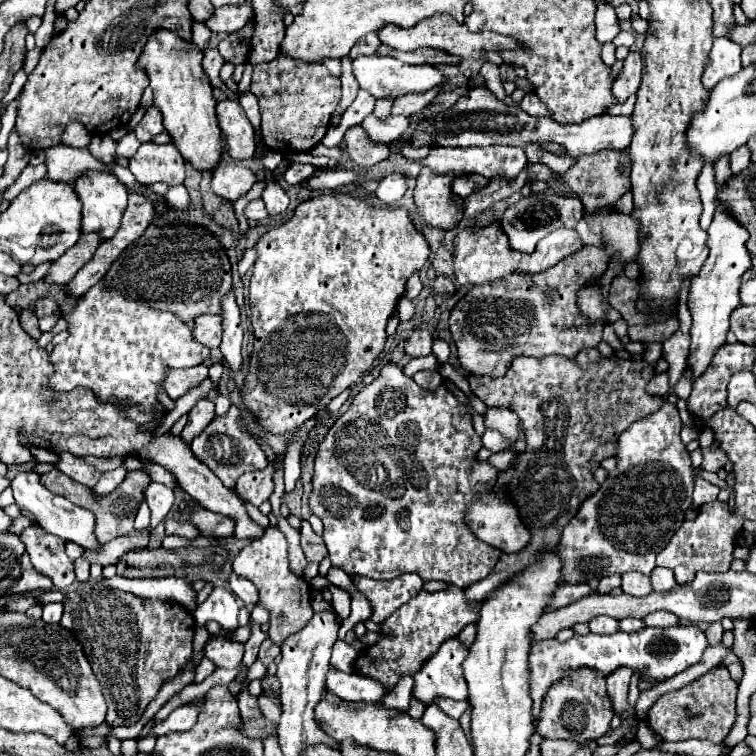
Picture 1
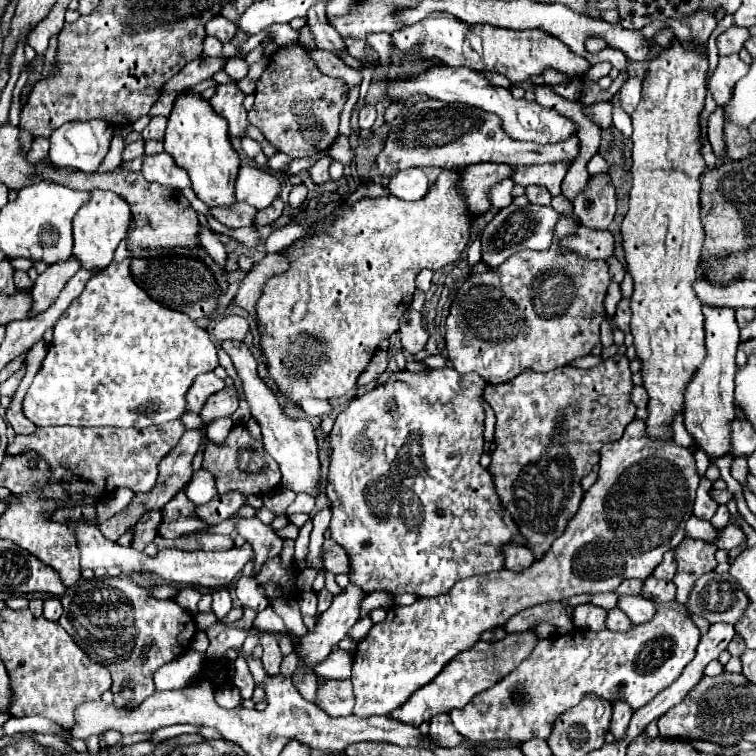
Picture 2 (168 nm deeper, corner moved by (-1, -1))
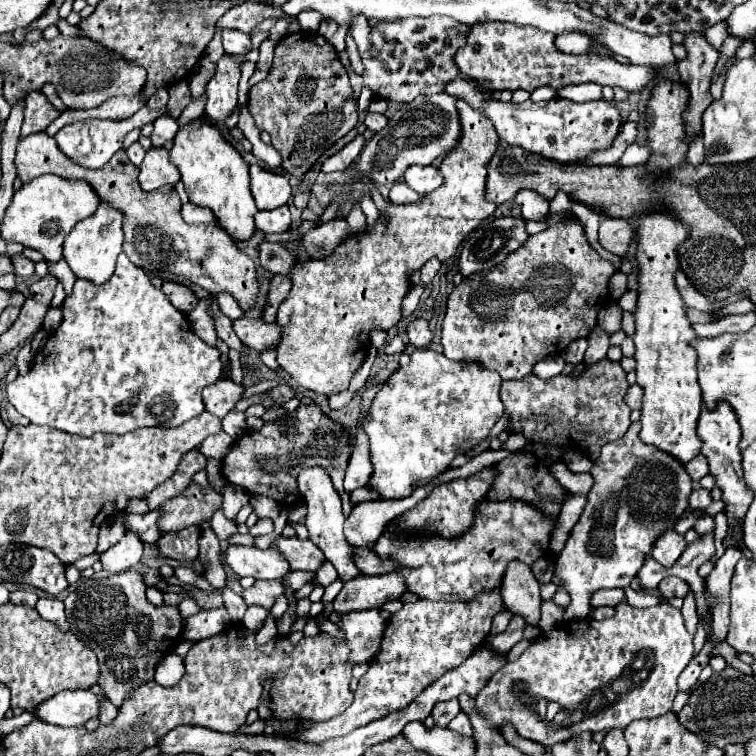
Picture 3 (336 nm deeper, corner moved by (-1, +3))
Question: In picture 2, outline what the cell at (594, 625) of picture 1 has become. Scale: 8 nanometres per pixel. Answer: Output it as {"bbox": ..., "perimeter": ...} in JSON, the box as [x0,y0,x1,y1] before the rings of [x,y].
{"bbox":[575,603,607,631],"perimeter":[[[587,603],[587,605],[577,605],[575,607],[575,625],[581,627],[581,629],[591,629],[591,631],[603,631],[607,625],[607,611],[593,605],[593,603]]]}

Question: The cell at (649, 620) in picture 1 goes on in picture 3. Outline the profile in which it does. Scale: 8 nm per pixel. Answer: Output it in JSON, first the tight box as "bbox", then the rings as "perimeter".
{"bbox":[591,589,625,607],"perimeter":[[[599,589],[599,593],[591,595],[591,605],[599,607],[599,605],[617,605],[621,599],[625,599],[623,589]]]}

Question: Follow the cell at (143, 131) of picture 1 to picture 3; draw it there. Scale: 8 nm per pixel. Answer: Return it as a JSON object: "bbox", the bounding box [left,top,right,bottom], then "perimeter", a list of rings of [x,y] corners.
{"bbox":[151,115,179,145],"perimeter":[[[169,115],[159,117],[157,121],[153,121],[153,125],[155,125],[155,129],[153,129],[153,133],[151,133],[151,143],[153,143],[153,145],[165,145],[165,143],[171,141],[171,139],[177,135],[177,131],[179,131],[177,121],[175,121],[173,117],[169,117]]]}

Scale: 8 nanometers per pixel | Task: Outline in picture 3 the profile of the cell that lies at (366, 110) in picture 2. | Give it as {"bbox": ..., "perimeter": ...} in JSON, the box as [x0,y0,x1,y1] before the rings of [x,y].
{"bbox":[363,113,387,133],"perimeter":[[[367,113],[365,115],[365,119],[363,119],[363,123],[373,131],[373,133],[377,133],[377,131],[381,131],[385,125],[387,125],[387,117],[385,115],[377,115],[377,113]]]}

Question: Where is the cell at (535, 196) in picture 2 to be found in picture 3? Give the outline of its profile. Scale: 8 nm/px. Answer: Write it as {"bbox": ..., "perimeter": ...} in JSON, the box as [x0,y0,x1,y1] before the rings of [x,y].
{"bbox":[515,189,549,221],"perimeter":[[[527,189],[515,197],[515,203],[521,207],[523,219],[539,221],[549,213],[549,203],[543,197],[539,197],[539,193],[531,193]]]}

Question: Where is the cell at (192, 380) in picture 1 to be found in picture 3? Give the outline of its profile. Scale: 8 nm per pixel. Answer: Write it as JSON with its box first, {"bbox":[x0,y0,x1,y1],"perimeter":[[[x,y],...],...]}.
{"bbox":[203,379,245,417],"perimeter":[[[219,379],[217,383],[203,389],[203,401],[209,413],[217,417],[225,417],[229,411],[235,409],[239,399],[243,397],[243,391],[245,391],[243,385]]]}

